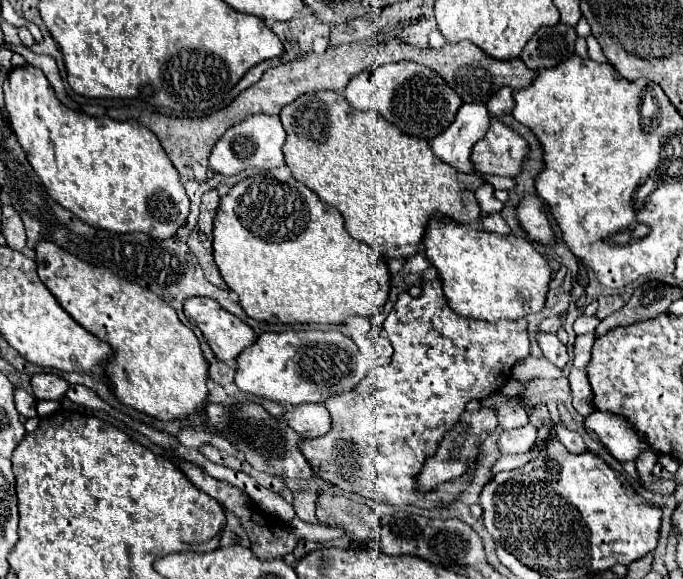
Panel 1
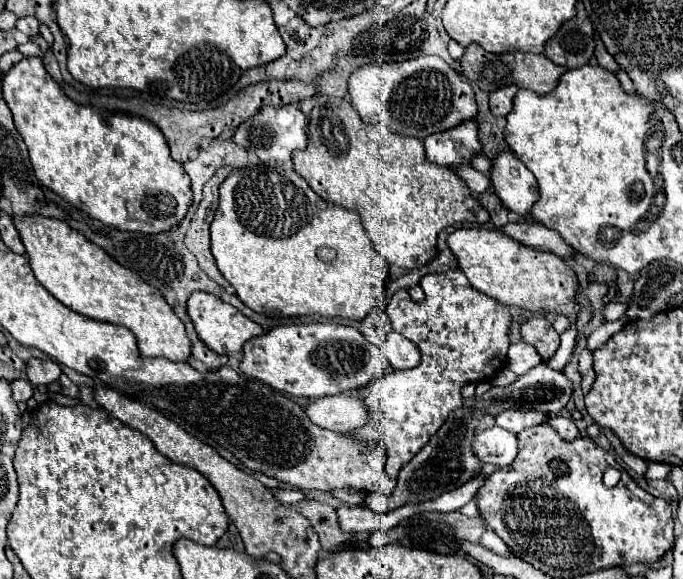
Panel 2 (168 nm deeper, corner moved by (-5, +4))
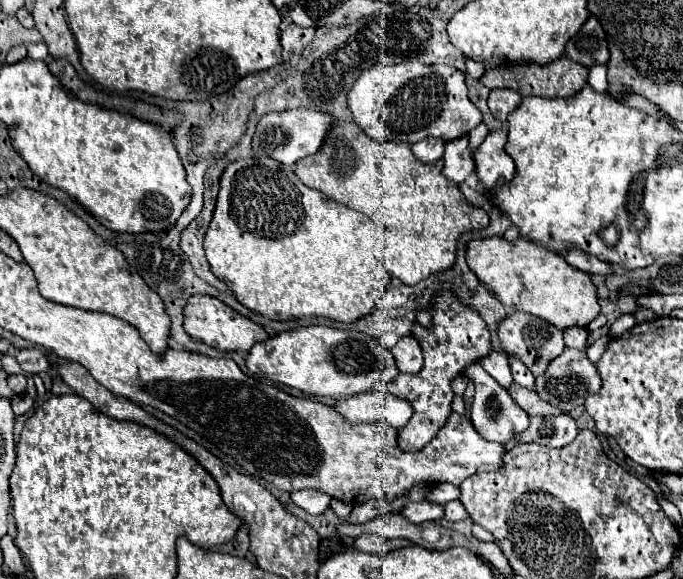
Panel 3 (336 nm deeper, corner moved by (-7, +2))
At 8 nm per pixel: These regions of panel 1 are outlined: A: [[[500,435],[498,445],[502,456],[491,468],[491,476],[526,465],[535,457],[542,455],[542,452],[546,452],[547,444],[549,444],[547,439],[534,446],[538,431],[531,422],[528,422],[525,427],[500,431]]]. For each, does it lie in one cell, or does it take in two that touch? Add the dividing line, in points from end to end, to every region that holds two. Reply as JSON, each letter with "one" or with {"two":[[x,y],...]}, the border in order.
{"A":{"two":[[534,447],[521,453],[502,454]]}}

